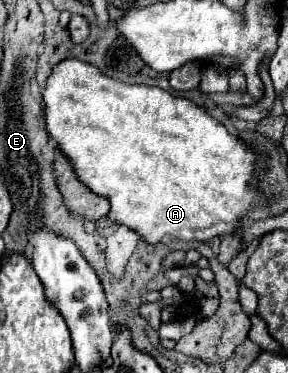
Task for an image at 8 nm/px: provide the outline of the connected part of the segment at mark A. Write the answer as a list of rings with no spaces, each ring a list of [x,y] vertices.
[[[63,60],[53,68],[47,80],[43,102],[47,132],[71,160],[77,178],[95,194],[109,198],[109,218],[113,222],[135,230],[151,244],[167,236],[187,242],[209,242],[233,234],[239,222],[265,202],[261,184],[269,156],[257,144],[229,134],[219,120],[191,100],[171,96],[161,88],[123,84],[121,80],[101,74],[101,70],[91,64]]]

